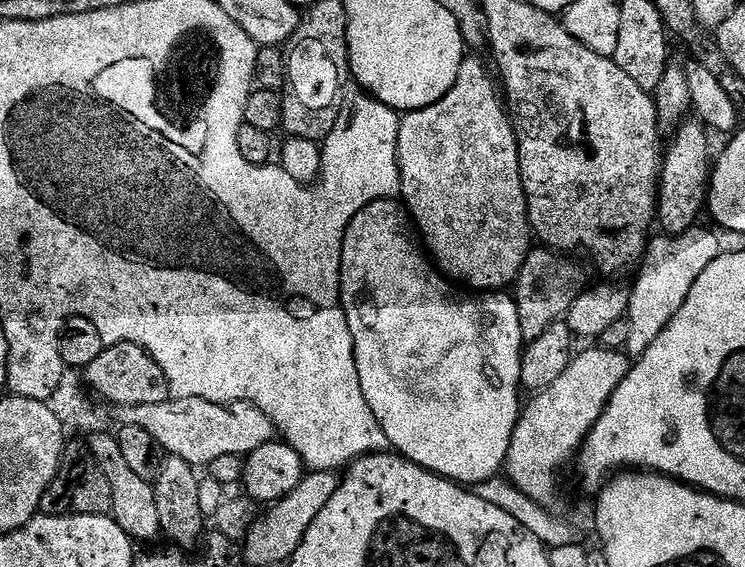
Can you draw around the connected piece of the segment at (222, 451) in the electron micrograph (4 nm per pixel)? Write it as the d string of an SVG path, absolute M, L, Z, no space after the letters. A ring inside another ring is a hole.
M170 398L158 406L134 406L119 409L121 425L140 426L153 436L167 455L177 456L193 466L211 466L218 458L246 458L258 446L273 443L276 427L258 410L258 406L239 400L233 404L215 404L202 398Z

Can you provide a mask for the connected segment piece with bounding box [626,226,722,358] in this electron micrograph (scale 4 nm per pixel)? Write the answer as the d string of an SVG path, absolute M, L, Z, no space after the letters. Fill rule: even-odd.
M695 226L679 236L660 234L657 240L649 243L639 265L640 277L636 285L631 285L628 294L628 315L626 317L630 338L626 349L627 355L638 358L650 350L654 338L666 330L666 326L682 310L686 298L690 298L690 290L694 290L694 282L722 254L720 240L712 232L702 226Z

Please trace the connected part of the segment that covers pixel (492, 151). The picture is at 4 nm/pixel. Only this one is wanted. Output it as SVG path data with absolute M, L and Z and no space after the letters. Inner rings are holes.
M465 55L454 86L442 99L401 119L398 130L400 196L411 223L418 229L423 247L445 277L461 280L472 290L504 290L522 270L534 233L528 223L528 195L520 177L516 129L512 127L512 118L493 73L490 68L488 73L487 66L476 56L479 55Z

